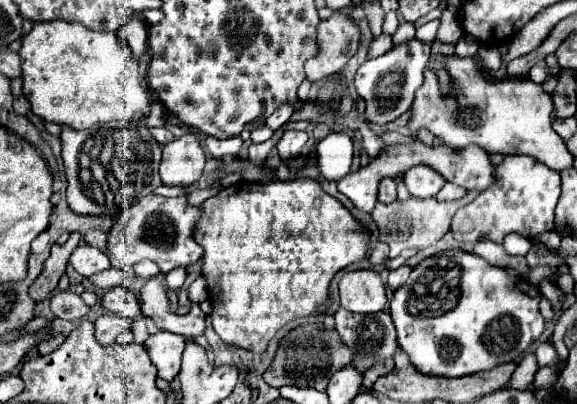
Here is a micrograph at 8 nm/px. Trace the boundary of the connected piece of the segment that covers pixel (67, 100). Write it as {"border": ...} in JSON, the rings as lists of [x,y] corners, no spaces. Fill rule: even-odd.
{"border":[[[35,23],[19,49],[23,59],[23,95],[43,121],[69,125],[77,131],[107,121],[141,121],[149,115],[147,85],[137,73],[137,61],[121,45],[117,33],[93,31],[81,23]]]}

